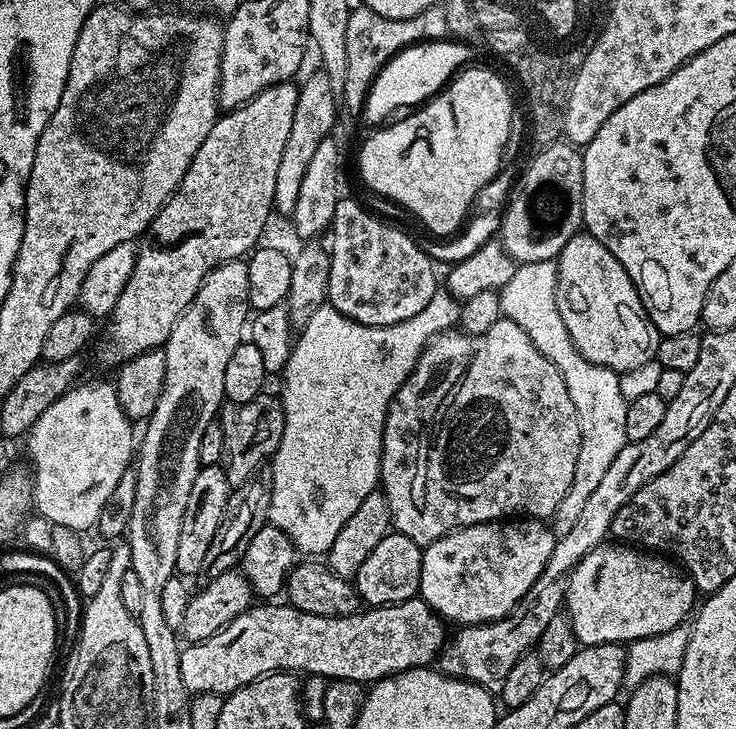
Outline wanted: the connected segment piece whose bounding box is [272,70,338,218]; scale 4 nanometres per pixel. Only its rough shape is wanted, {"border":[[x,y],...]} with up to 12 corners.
{"border":[[324,71],[298,85],[273,209],[291,217],[310,158],[333,135],[338,98]]}

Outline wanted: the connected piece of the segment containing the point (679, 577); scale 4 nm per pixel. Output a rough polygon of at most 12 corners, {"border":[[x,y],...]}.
{"border":[[624,542],[569,576],[581,645],[627,645],[685,623],[696,583]]}

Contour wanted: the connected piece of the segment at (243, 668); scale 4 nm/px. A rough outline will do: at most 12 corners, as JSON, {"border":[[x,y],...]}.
{"border":[[420,596],[352,615],[253,605],[181,649],[189,693],[272,672],[373,684],[448,636]]}

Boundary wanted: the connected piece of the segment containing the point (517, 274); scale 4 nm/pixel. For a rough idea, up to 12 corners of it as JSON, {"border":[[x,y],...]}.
{"border":[[555,260],[514,270],[503,319],[562,374],[578,414],[574,482],[550,518],[571,530],[629,443],[620,373],[574,346]]}

